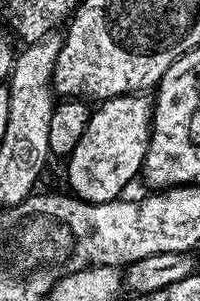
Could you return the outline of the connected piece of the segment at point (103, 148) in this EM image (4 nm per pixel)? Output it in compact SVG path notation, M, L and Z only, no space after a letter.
M128 93L108 97L96 107L89 114L83 139L69 152L65 169L68 192L92 205L118 200L136 177L138 180L153 130L153 103L148 96Z

